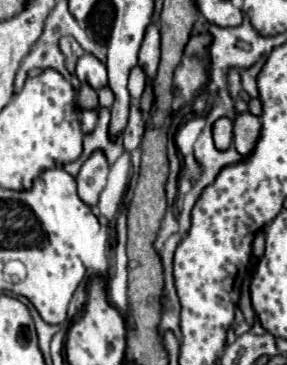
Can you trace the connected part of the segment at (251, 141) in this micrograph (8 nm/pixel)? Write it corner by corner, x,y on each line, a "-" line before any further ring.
240,113
234,119
234,147
242,157
254,151
258,133
260,133
260,117
252,113

